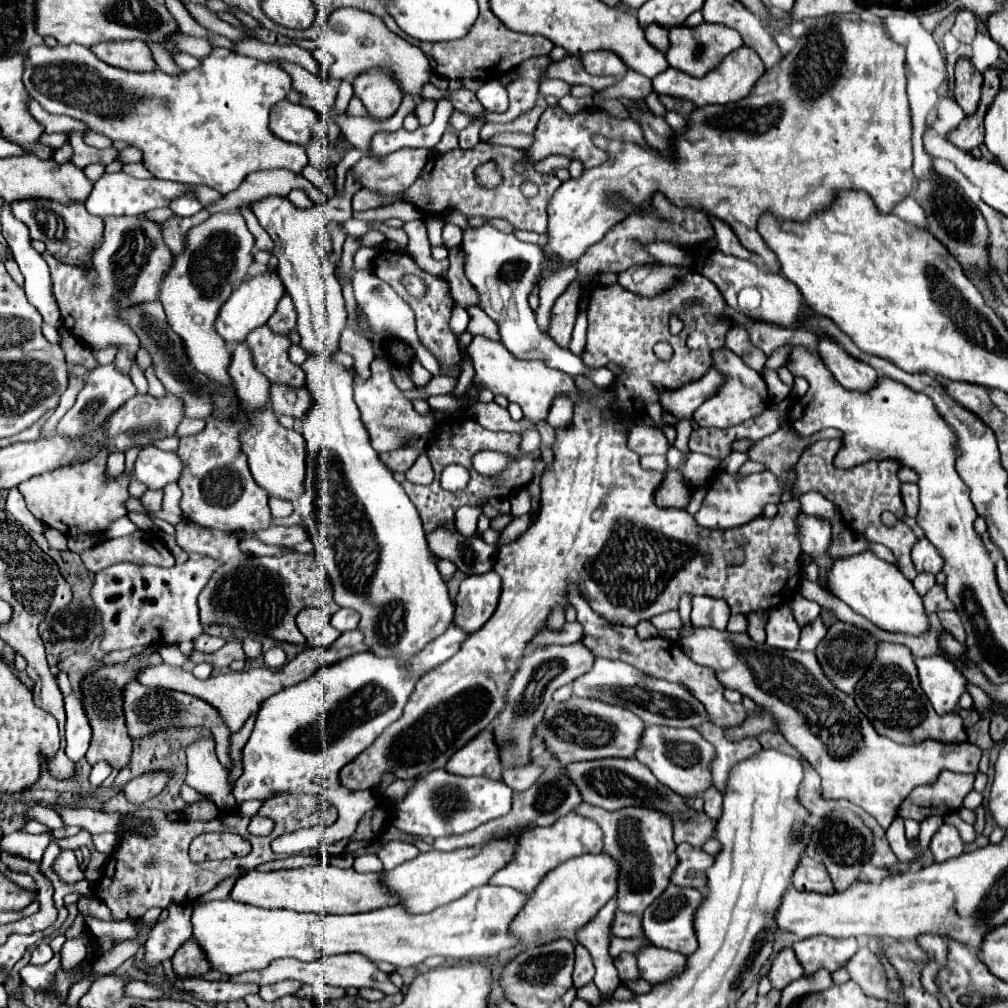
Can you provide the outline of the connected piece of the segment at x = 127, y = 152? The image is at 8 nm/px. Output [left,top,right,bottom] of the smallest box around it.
[116,147,142,163]

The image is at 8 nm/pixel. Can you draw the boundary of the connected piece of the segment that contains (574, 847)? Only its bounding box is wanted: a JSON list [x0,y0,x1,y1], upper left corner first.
[488,811,602,895]

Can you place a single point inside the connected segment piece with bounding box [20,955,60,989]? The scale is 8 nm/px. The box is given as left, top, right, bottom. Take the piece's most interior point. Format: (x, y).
(34, 976)

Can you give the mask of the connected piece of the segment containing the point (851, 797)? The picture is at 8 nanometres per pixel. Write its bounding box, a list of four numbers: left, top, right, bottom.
[682,629,982,829]

